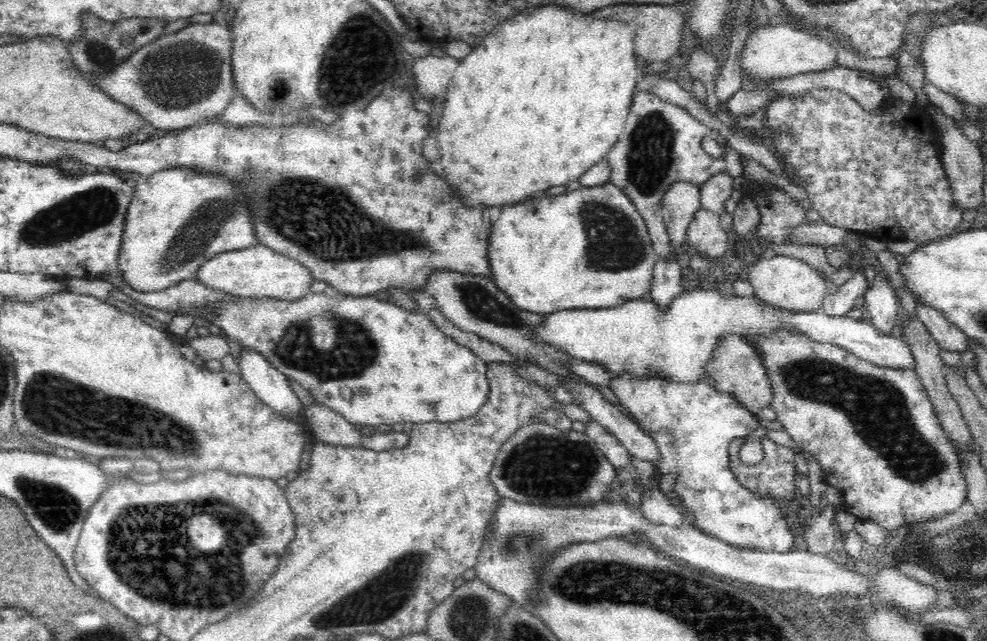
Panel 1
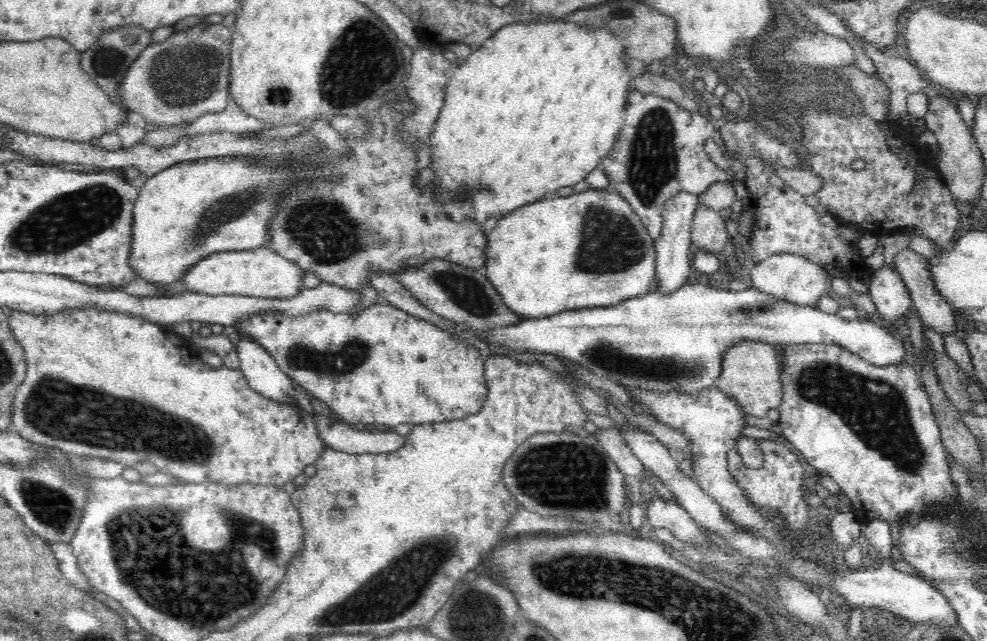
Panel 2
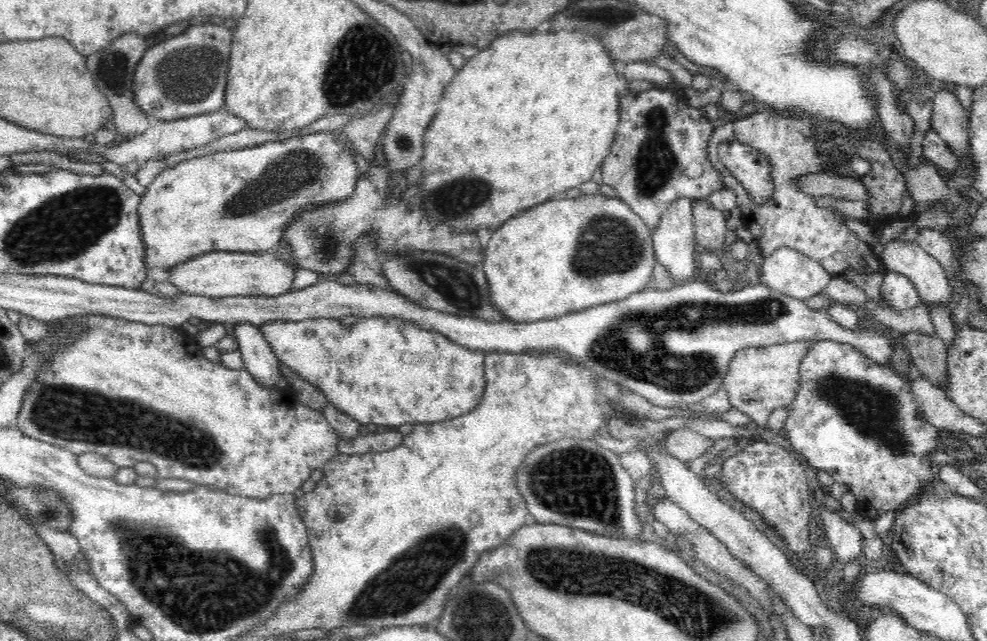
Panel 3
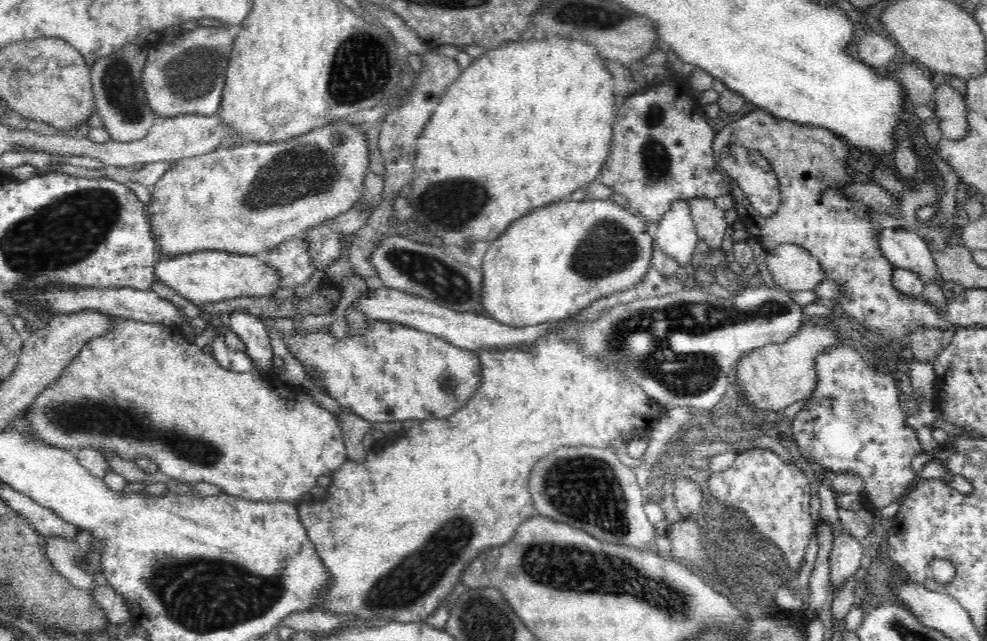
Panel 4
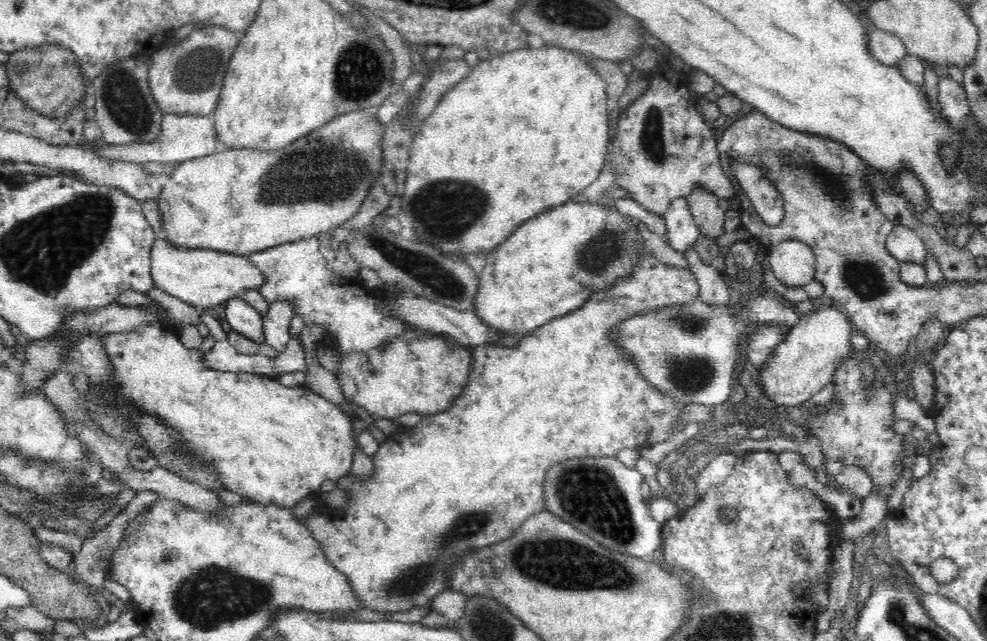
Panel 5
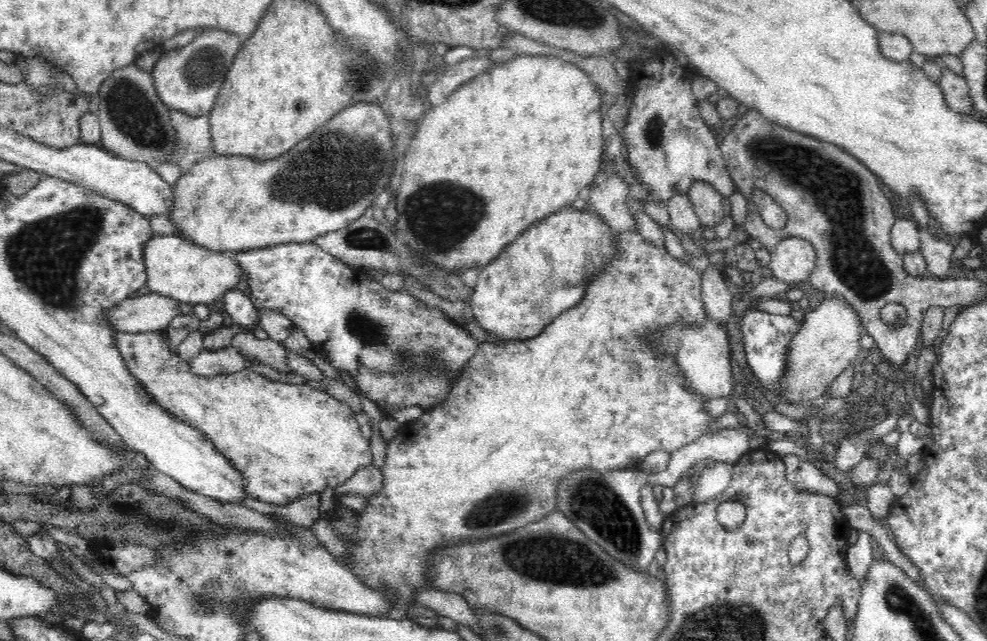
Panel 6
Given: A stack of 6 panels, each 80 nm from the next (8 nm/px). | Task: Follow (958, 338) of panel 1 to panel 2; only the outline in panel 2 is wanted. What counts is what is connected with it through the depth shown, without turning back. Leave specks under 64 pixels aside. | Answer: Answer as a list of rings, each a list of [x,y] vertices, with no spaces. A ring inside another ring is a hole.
[[[904,249],[894,256],[894,267],[907,284],[923,324],[932,327],[942,338],[948,333],[955,335],[953,310],[932,283],[929,260],[919,252]]]

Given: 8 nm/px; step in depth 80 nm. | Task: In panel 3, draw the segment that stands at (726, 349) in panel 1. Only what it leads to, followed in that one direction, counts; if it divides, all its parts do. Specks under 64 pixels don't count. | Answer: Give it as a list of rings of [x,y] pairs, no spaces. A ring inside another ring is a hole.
[[[796,341],[786,344],[771,344],[762,348],[744,348],[734,354],[728,375],[722,382],[732,407],[747,414],[758,426],[766,427],[768,416],[776,408],[788,407],[800,388],[801,361],[816,341]]]

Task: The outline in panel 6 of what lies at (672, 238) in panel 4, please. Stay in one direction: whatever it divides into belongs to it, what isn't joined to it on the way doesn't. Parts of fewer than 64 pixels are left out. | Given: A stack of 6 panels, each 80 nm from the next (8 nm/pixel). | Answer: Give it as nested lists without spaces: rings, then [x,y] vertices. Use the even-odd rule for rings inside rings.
[[[688,193],[677,194],[668,199],[667,210],[674,234],[692,236],[692,232],[701,227]]]

